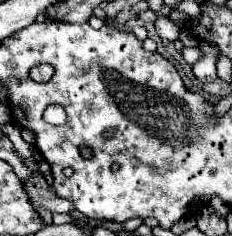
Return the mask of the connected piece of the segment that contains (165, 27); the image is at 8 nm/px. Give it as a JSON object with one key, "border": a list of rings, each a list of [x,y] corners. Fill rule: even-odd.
{"border":[[[159,16],[157,18],[157,22],[155,22],[155,30],[157,30],[157,34],[163,38],[163,40],[177,40],[179,38],[179,32],[181,32],[181,28],[177,26],[177,24],[173,24],[169,18],[165,18],[165,16]]]}

